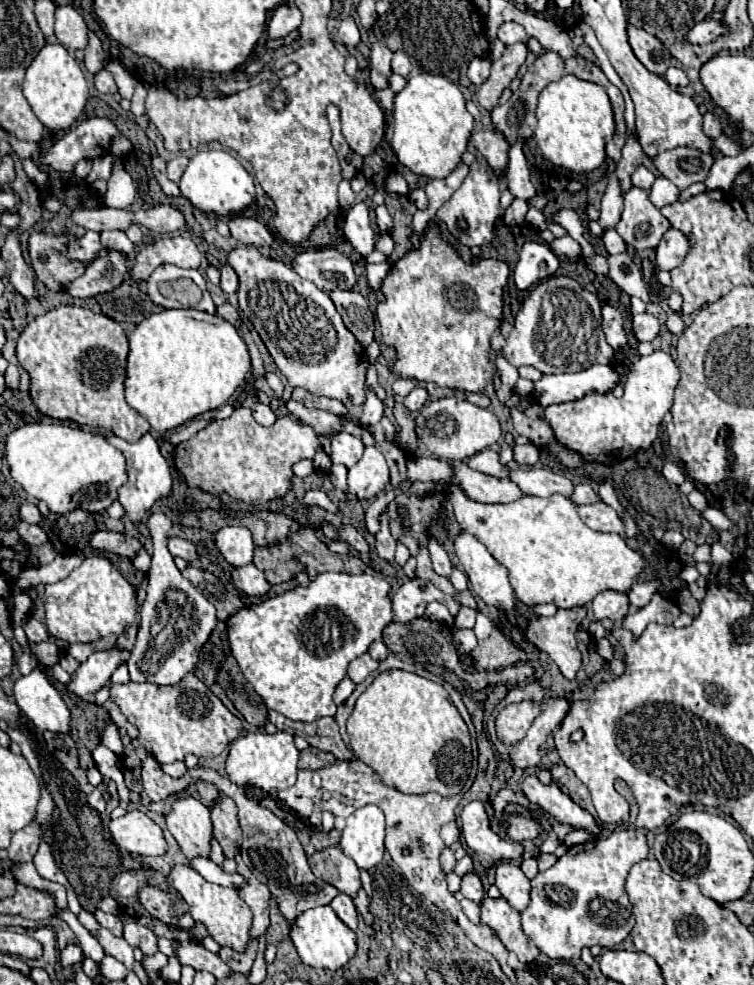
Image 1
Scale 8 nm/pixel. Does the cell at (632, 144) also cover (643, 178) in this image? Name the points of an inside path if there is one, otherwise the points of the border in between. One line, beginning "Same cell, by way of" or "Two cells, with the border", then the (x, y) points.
Two cells, with the border (632, 187), (631, 174), (639, 166), (648, 168), (656, 177)

